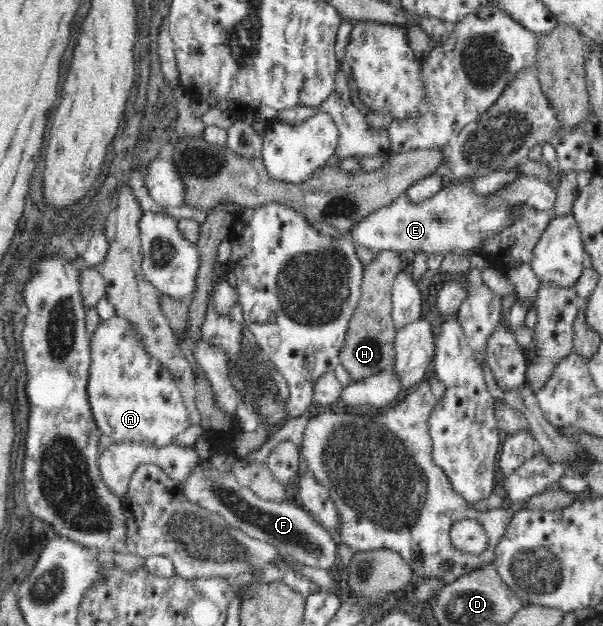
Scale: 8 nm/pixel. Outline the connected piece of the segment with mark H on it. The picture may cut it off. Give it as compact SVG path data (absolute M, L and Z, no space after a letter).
M383 250L374 252L373 258L361 268L360 298L346 328L339 360L349 373L351 382L374 377L383 370L391 370L396 363L396 328L393 319L392 288L397 273L405 268L401 252Z

